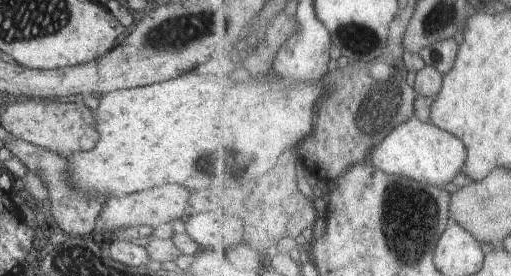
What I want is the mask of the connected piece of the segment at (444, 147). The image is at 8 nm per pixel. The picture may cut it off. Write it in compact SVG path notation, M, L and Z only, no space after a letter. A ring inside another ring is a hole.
M415 117L400 124L400 127L375 149L369 160L376 168L388 174L446 187L464 173L468 162L468 148L458 136Z

